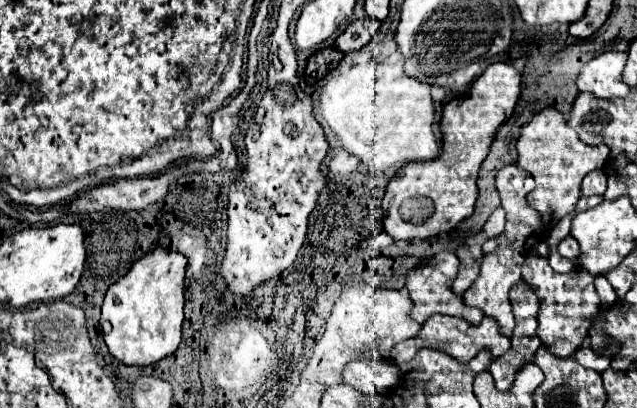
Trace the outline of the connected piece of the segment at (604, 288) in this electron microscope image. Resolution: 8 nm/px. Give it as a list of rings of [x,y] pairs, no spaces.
[[[596,275],[594,283],[596,283],[596,291],[598,291],[598,297],[600,297],[602,307],[608,307],[610,303],[614,303],[614,299],[616,299],[616,291],[614,291],[612,285],[608,283],[608,279],[602,277],[602,275]]]

